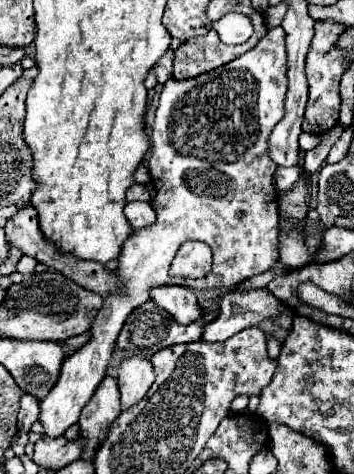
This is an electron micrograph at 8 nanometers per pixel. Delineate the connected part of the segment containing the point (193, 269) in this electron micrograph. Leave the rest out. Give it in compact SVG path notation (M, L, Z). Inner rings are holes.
M186 241L186 245L182 245L176 253L176 257L170 265L170 273L174 277L198 279L208 273L210 265L212 265L212 253L210 253L208 245L196 243L196 241Z

